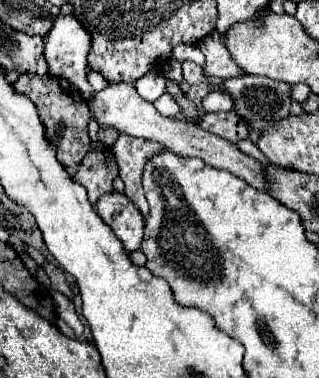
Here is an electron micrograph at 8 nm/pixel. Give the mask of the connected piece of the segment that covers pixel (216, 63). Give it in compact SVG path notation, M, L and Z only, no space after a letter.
M213 32L203 42L199 42L199 48L205 54L205 72L209 76L217 76L217 78L225 80L225 78L243 74L241 70L237 70L235 62L231 60L231 56L223 44L223 36L219 32Z

